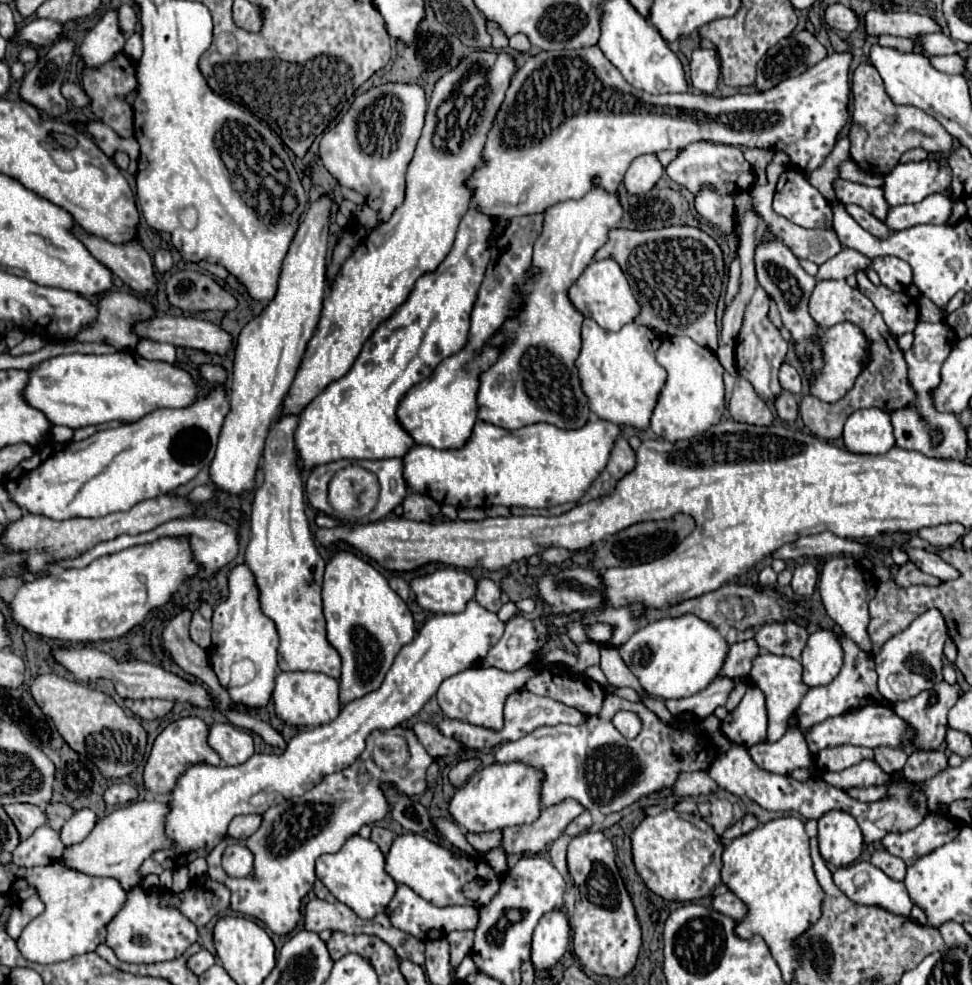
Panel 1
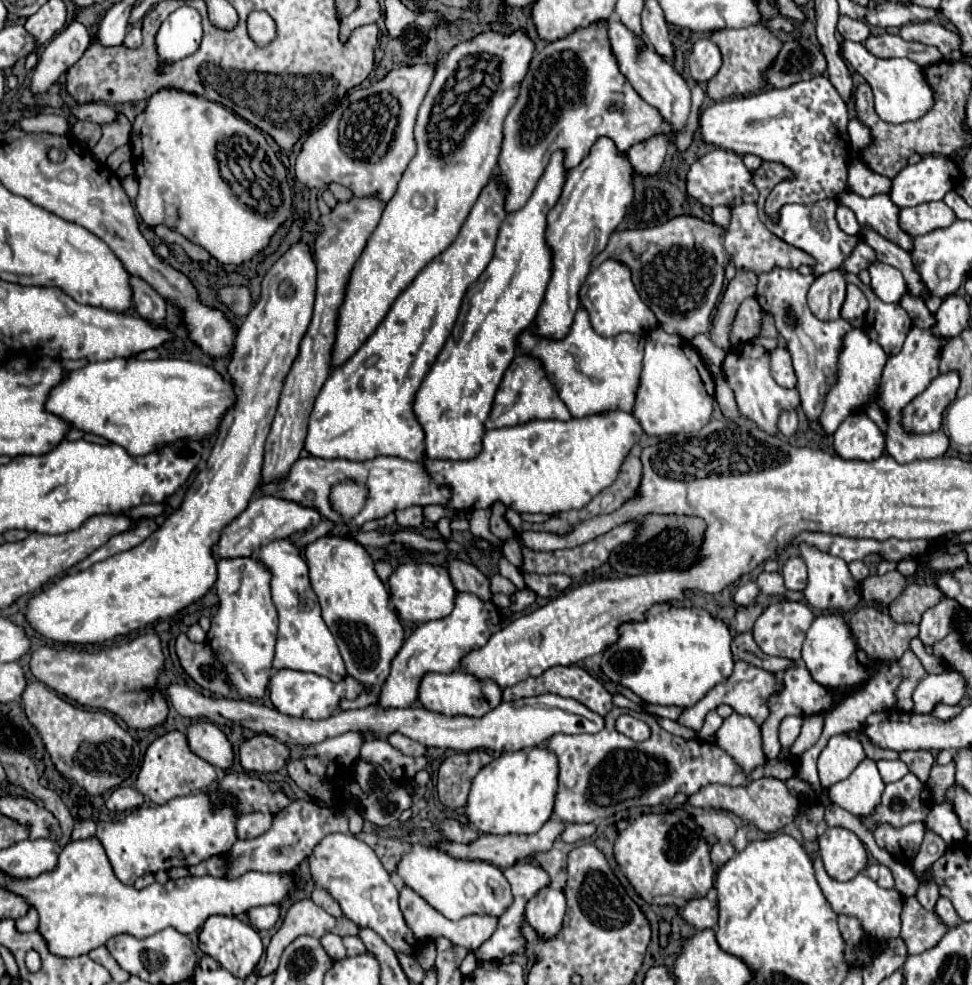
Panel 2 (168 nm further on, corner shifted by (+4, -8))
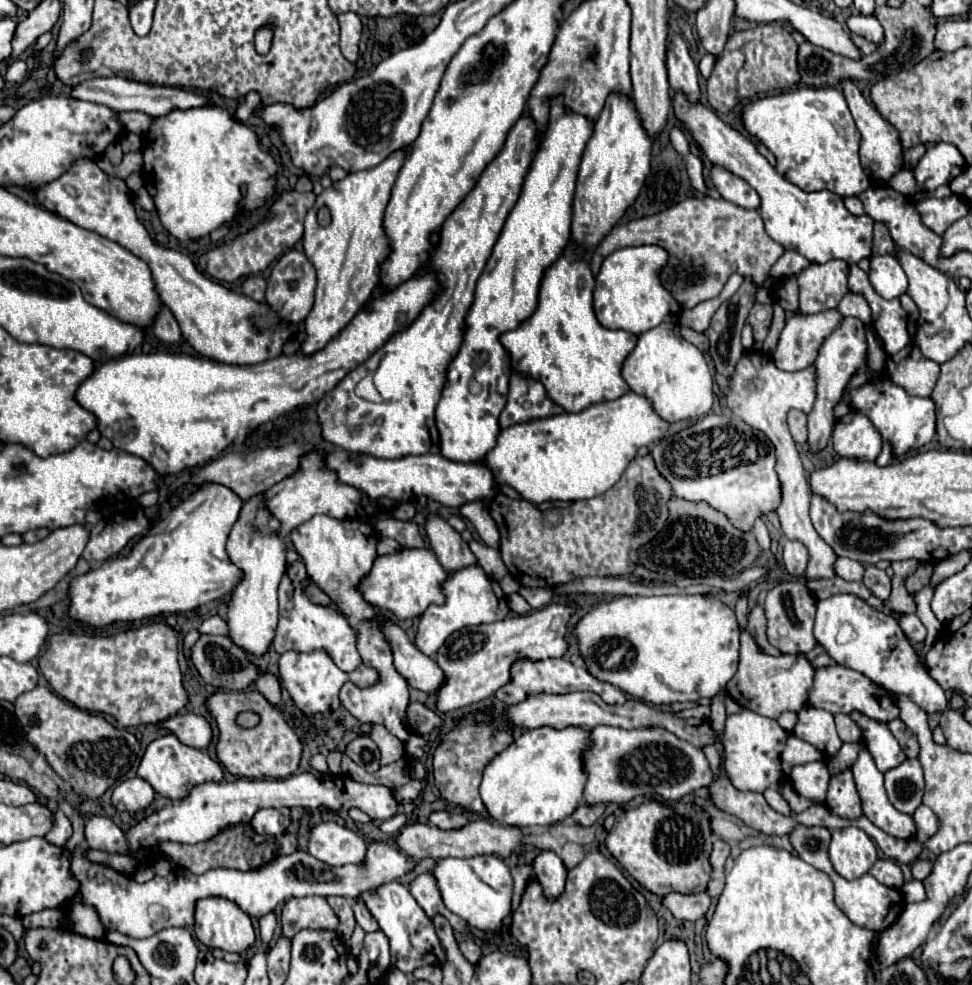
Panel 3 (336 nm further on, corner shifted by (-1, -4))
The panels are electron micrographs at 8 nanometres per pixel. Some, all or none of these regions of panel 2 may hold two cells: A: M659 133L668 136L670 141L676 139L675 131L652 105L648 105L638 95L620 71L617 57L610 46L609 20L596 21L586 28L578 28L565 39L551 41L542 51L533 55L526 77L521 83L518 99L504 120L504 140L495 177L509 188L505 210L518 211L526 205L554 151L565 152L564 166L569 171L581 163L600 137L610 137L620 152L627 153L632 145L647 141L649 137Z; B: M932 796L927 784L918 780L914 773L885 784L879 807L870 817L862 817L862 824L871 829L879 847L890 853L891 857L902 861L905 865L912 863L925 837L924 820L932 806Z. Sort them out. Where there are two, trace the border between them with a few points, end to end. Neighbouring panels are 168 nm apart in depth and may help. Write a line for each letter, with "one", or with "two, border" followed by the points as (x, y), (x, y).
A: one
B: two, border (922, 822), (909, 822), (900, 827), (879, 823), (873, 831)

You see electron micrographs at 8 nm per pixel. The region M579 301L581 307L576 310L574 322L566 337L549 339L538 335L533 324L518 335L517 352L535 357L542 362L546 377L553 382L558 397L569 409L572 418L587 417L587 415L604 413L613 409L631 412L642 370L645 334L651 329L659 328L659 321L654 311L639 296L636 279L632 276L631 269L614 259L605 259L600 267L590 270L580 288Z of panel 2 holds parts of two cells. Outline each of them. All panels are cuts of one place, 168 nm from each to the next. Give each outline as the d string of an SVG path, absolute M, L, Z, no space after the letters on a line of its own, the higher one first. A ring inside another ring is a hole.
M605 259L600 267L590 270L580 288L579 301L588 311L594 331L602 337L614 337L624 332L645 336L651 329L659 328L654 311L639 296L631 269L620 261Z
M578 307L570 331L562 339L536 334L535 324L521 331L517 338L517 352L542 362L546 377L553 382L558 397L569 409L572 418L613 409L632 411L642 370L644 345L645 336L642 335L627 332L614 337L598 335L584 307Z

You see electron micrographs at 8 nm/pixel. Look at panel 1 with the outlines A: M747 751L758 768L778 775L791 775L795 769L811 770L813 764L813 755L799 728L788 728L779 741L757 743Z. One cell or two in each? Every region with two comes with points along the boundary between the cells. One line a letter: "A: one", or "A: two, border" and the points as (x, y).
A: one

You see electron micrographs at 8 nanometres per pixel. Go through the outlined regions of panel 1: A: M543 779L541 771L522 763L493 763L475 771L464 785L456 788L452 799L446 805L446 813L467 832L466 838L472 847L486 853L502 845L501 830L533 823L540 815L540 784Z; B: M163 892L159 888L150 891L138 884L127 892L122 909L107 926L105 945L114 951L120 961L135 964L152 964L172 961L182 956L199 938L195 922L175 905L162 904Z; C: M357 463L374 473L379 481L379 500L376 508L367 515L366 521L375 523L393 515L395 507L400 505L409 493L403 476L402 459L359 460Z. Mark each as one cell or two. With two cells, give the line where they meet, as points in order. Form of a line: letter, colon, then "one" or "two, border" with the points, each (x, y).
A: two, border (500, 830), (483, 832), (467, 833)
B: one
C: one

